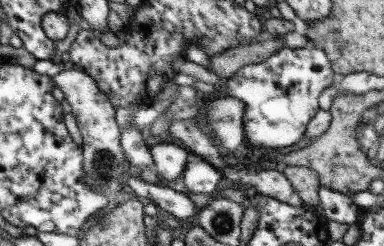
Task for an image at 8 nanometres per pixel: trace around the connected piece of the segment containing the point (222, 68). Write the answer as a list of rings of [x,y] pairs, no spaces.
[[[268,38],[263,42],[237,45],[236,47],[232,47],[232,49],[226,49],[224,53],[208,55],[208,70],[220,78],[223,77],[226,79],[232,73],[236,73],[240,67],[250,65],[250,63],[260,63],[266,57],[274,55],[282,47],[284,47],[284,44],[282,44],[280,38]]]

